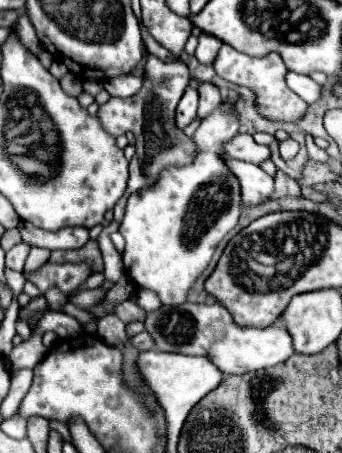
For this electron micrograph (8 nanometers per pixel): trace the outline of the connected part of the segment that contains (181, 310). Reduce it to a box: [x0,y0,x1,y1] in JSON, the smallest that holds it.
[146,303,294,373]

